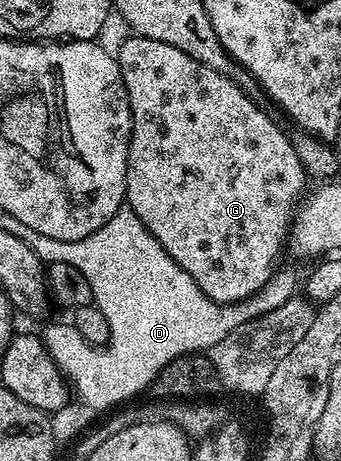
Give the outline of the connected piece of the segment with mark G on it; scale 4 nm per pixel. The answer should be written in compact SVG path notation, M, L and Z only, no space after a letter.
M128 34L128 37L120 44L120 49L115 49L114 55L122 82L126 86L128 105L132 115L132 137L128 147L128 165L126 166L126 194L124 195L127 207L136 211L136 220L162 242L162 250L198 282L202 294L206 294L214 302L219 304L237 304L253 294L262 286L266 286L267 280L272 276L281 263L280 251L283 253L288 239L288 230L292 226L294 209L299 205L305 195L304 180L306 173L302 162L298 158L298 150L293 139L287 136L262 109L258 108L249 93L244 92L226 74L218 70L210 70L210 66L202 66L190 54L182 54L170 42L154 42L154 38Z

